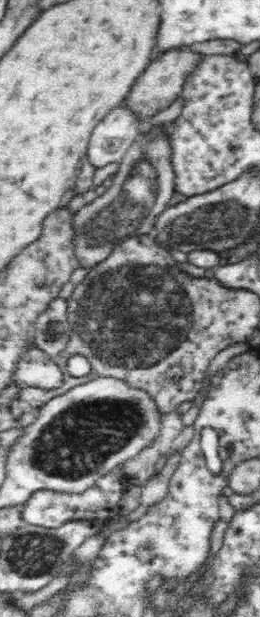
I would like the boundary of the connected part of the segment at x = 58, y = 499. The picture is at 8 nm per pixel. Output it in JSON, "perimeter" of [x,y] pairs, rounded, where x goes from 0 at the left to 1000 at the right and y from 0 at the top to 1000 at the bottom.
{"perimeter":[[[462,754],[396,776],[373,778],[369,784],[319,801],[262,802],[185,794],[138,799],[92,817],[85,840],[100,848],[146,849],[169,856],[215,856],[262,843],[442,841],[458,835],[454,817],[488,784],[481,771],[465,767]]]}

